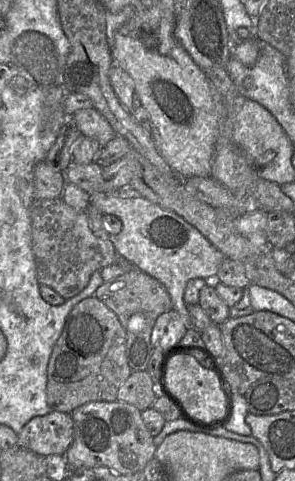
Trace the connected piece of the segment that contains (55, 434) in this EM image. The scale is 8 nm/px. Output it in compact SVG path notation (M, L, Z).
M55 410L32 418L18 433L18 445L42 456L65 455L73 440L71 413Z

